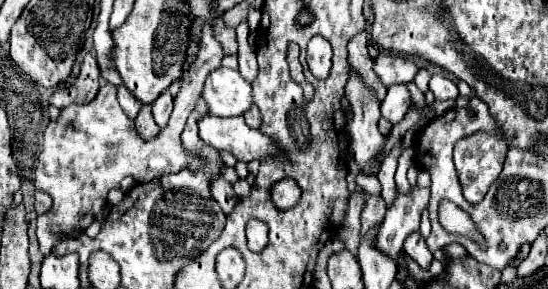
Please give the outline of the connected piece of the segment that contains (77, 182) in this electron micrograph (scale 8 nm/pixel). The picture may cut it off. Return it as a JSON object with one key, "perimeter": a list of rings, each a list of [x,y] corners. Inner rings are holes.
{"perimeter":[[[204,26],[198,60],[184,70],[182,88],[174,98],[174,110],[168,124],[160,130],[158,138],[142,142],[134,130],[134,122],[122,112],[116,88],[102,82],[98,96],[84,106],[66,106],[56,120],[52,120],[44,132],[44,148],[38,156],[38,166],[34,170],[34,186],[52,196],[54,204],[48,214],[38,216],[38,242],[42,254],[50,254],[62,236],[74,230],[86,230],[94,216],[106,204],[106,194],[110,188],[120,188],[122,178],[134,176],[137,183],[150,182],[162,174],[174,174],[180,170],[198,172],[202,160],[198,154],[184,150],[180,134],[186,126],[186,118],[194,108],[194,102],[202,94],[206,76],[220,68],[224,58],[222,46],[212,36],[212,26]]]}

